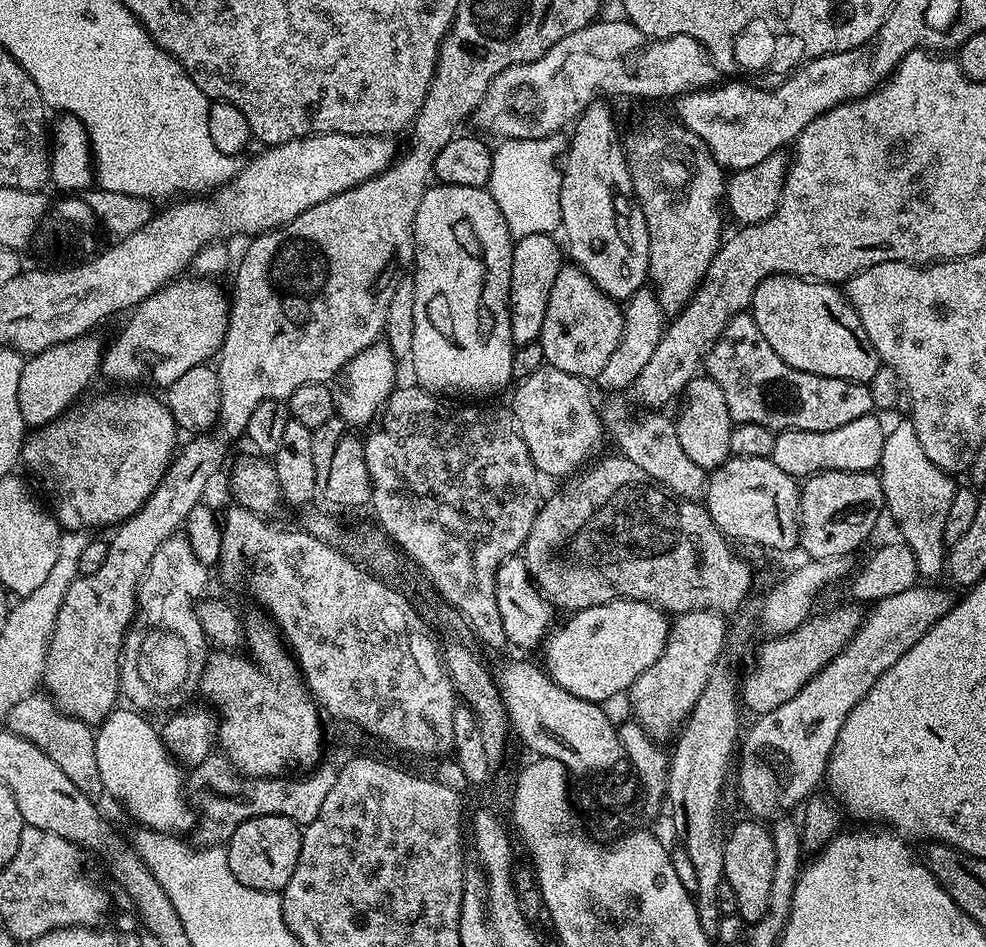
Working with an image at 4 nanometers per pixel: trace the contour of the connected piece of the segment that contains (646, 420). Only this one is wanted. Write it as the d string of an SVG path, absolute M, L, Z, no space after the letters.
M648 410L641 420L616 420L612 424L612 436L616 439L619 455L630 458L634 466L646 470L650 478L654 478L662 487L667 488L673 496L682 500L699 501L706 487L706 471L698 466L689 455L682 450L678 442L675 423L664 417L660 410Z

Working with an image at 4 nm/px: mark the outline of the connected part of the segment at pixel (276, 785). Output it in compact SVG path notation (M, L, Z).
M222 754L206 757L198 767L186 776L186 792L195 798L194 808L198 813L199 843L204 846L223 845L250 818L259 816L285 816L301 826L314 822L326 794L336 781L338 768L334 763L321 762L307 774L285 774L282 776L253 776L245 778L232 767Z

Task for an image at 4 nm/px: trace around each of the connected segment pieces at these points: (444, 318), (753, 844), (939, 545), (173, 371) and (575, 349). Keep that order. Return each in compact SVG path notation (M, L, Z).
M433 183L424 189L422 194L422 202L418 202L418 214L414 218L414 246L416 247L416 255L414 257L414 269L411 273L412 281L416 289L414 290L414 336L412 338L412 354L410 357L410 365L412 364L412 372L416 375L415 383L419 387L428 389L433 394L452 394L448 392L469 392L469 397L484 398L487 392L496 392L499 388L504 388L507 384L513 383L512 379L512 353L514 345L512 335L510 334L510 314L508 313L508 291L510 290L510 266L512 265L512 245L514 237L510 234L510 230L506 226L506 218L502 218L502 210L498 210L498 202L494 202L494 198L489 194L487 188L475 188L474 186L450 186L449 184Z
M755 819L740 820L727 829L724 838L724 880L734 890L736 912L746 922L761 920L770 902L770 882L774 882L774 844L772 833Z
M896 424L893 428L887 429L882 446L882 458L878 469L880 485L884 491L884 502L887 515L892 515L892 520L896 523L896 528L900 531L899 539L914 550L914 558L918 562L920 576L936 576L943 573L946 568L946 545L944 542L944 530L946 524L946 514L950 514L950 502L954 502L954 494L958 487L957 481L949 473L944 472L930 458L926 458L926 453L922 451L922 446L918 442L918 434L910 426L904 428Z
M184 279L165 284L131 309L132 317L125 322L116 341L103 349L103 378L113 380L116 386L140 386L148 376L148 368L152 368L153 382L167 386L182 378L186 370L208 364L219 353L228 329L229 297L211 279Z
M565 263L550 286L550 302L546 306L546 322L542 322L539 343L544 359L551 367L566 370L581 378L599 377L602 366L614 354L624 329L624 313L617 301L611 300L582 269Z

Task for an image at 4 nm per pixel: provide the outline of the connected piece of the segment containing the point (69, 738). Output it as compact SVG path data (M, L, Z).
M33 694L22 698L14 710L8 715L7 731L16 736L26 738L26 742L34 742L46 758L54 763L82 790L82 794L93 798L105 795L102 786L102 774L98 774L98 754L96 753L96 734L93 725L82 722L78 718L68 716L57 706L47 694Z

